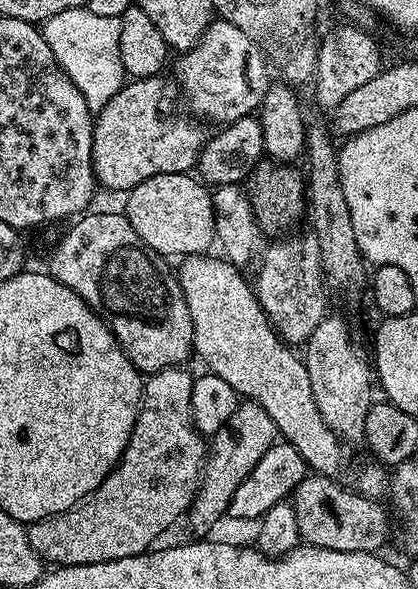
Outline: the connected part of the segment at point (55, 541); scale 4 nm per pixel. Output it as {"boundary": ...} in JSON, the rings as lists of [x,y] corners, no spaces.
{"boundary":[[[170,366],[149,375],[142,387],[142,407],[138,410],[132,436],[122,458],[110,475],[78,505],[62,514],[49,514],[26,526],[28,544],[42,557],[43,563],[59,566],[83,566],[112,560],[124,560],[145,554],[178,517],[185,515],[198,493],[202,468],[208,457],[208,442],[192,420],[192,386],[195,375],[182,366]]]}

